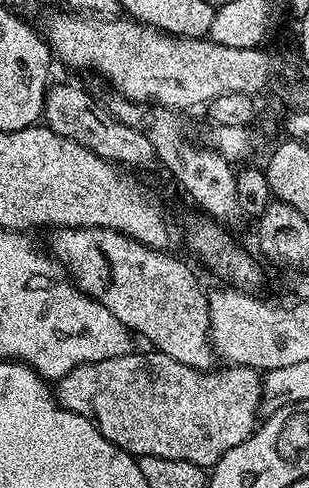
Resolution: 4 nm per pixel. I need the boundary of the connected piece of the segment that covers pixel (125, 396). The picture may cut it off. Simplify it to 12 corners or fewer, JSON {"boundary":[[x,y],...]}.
{"boundary":[[154,349],[53,387],[130,455],[214,468],[251,436],[260,372]]}

